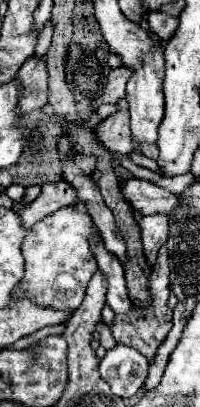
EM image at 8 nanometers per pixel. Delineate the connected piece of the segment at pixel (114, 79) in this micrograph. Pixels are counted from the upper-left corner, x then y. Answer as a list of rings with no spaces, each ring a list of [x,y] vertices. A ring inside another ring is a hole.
[[[120,67],[120,69],[114,69],[110,71],[108,79],[106,79],[106,89],[102,91],[100,97],[96,97],[90,105],[90,111],[96,111],[102,103],[118,103],[122,97],[124,97],[124,89],[126,89],[126,81],[130,77],[130,71]]]

